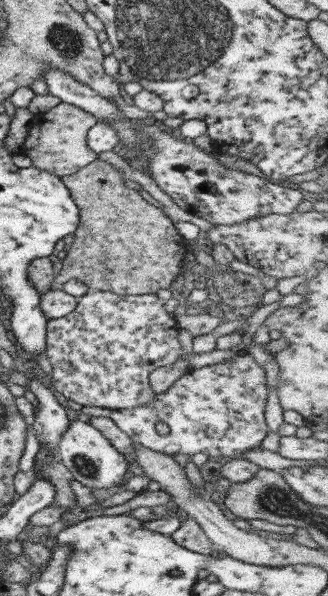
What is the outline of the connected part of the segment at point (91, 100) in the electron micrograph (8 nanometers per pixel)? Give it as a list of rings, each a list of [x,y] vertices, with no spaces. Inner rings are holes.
[[[48,68],[43,73],[43,80],[47,83],[47,89],[52,95],[59,97],[62,102],[86,110],[98,119],[121,120],[124,118],[118,106],[102,97],[89,85],[75,80],[65,71]]]

